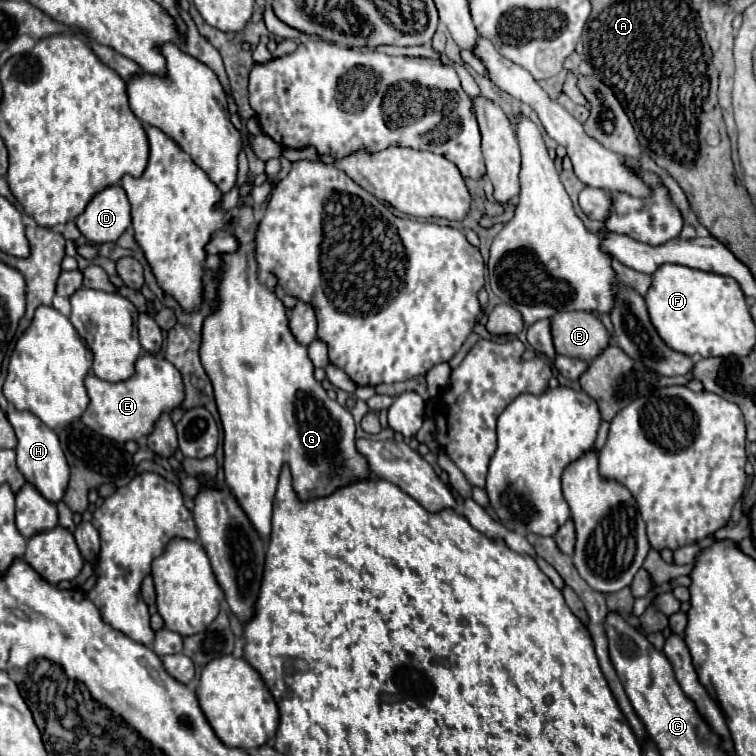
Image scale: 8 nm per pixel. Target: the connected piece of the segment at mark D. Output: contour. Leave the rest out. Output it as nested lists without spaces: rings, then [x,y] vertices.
[[[110,185],[96,193],[84,213],[76,219],[80,233],[100,245],[116,241],[130,225],[130,203],[120,185]]]

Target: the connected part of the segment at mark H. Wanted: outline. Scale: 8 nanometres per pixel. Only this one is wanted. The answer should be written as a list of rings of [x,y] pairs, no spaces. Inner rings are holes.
[[[12,409],[6,415],[8,415],[8,421],[14,427],[16,439],[18,439],[18,445],[16,445],[16,463],[18,463],[20,473],[48,501],[58,503],[64,497],[64,491],[66,491],[66,485],[68,485],[68,475],[70,475],[64,451],[62,451],[60,441],[58,441],[58,435],[54,433],[54,429],[50,429],[48,425],[44,425],[30,411],[16,411],[16,409]]]

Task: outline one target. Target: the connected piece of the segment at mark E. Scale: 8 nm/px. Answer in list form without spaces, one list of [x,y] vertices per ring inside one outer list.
[[[140,355],[136,359],[134,375],[126,381],[108,383],[98,379],[96,375],[86,375],[84,379],[90,403],[80,417],[80,421],[96,431],[98,435],[104,435],[114,441],[138,441],[152,433],[152,427],[156,419],[162,413],[170,413],[174,407],[178,407],[184,399],[184,385],[180,383],[180,373],[172,363],[166,359],[154,357],[154,355]]]

